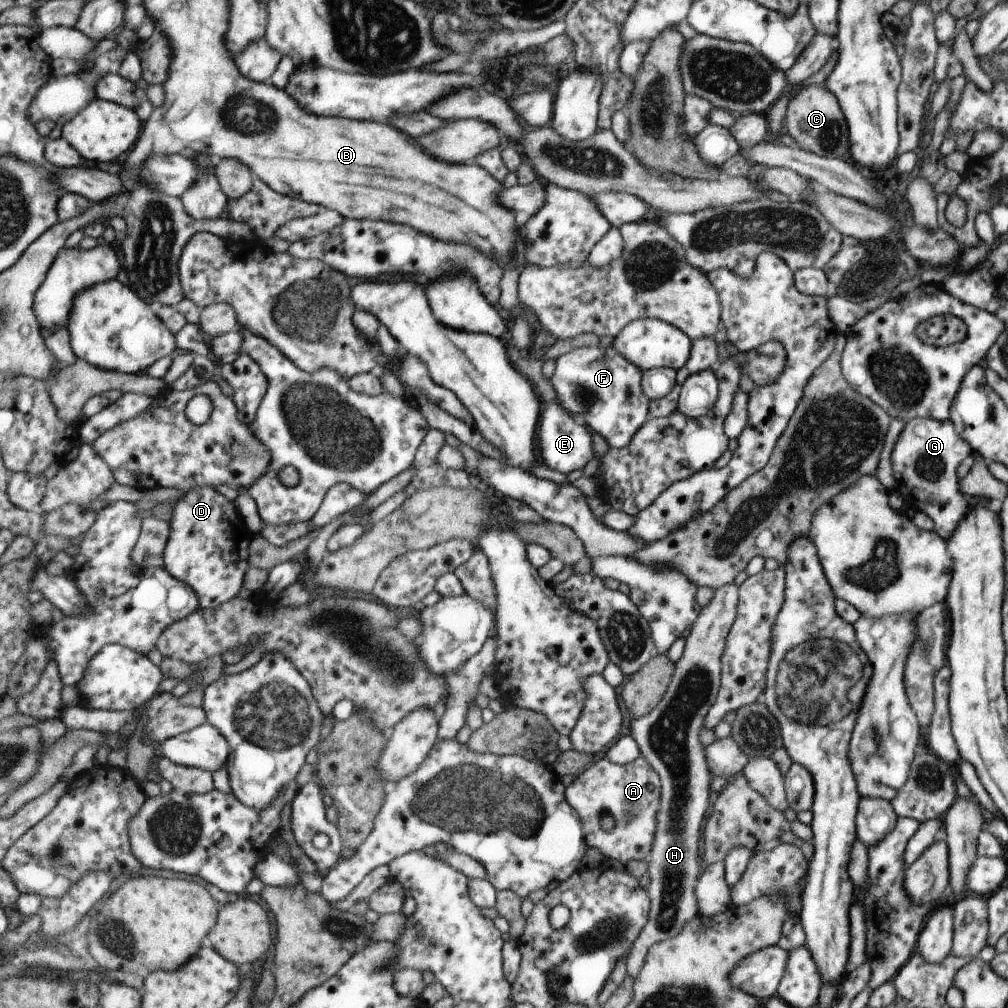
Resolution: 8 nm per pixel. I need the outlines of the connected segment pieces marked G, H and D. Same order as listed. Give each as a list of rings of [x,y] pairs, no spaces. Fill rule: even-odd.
[[[912,418],[904,423],[890,452],[894,485],[901,494],[906,508],[926,514],[933,522],[933,532],[943,539],[949,538],[959,520],[969,512],[971,496],[957,492],[957,464],[969,456],[970,446],[953,430],[951,421],[939,422],[932,418]]]
[[[731,582],[731,584],[723,585],[722,588],[717,588],[711,600],[704,607],[700,607],[695,622],[689,628],[689,634],[684,638],[682,654],[674,663],[674,674],[665,696],[650,713],[632,720],[630,724],[630,735],[638,746],[640,756],[653,768],[660,780],[659,808],[655,812],[655,834],[653,834],[651,850],[645,860],[646,874],[649,878],[646,889],[651,899],[650,920],[646,922],[645,928],[633,941],[627,958],[625,958],[625,968],[632,979],[639,973],[646,954],[655,944],[677,936],[683,930],[683,926],[687,926],[687,922],[691,922],[691,918],[698,916],[698,902],[694,896],[694,890],[695,882],[699,878],[697,870],[704,866],[701,863],[699,850],[697,850],[697,842],[699,842],[701,822],[705,818],[705,810],[709,806],[709,796],[711,796],[709,794],[710,769],[706,765],[705,748],[699,742],[699,730],[705,726],[705,716],[709,712],[710,706],[714,704],[715,697],[718,696],[719,658],[721,658],[725,638],[736,615],[737,601],[737,586]]]
[[[213,486],[193,488],[183,494],[181,500],[173,503],[173,518],[171,518],[171,536],[165,550],[165,566],[175,578],[187,582],[195,594],[199,596],[200,608],[215,610],[222,604],[233,600],[243,588],[243,580],[249,567],[249,546],[253,532],[239,516],[239,510],[235,508],[235,500],[227,500],[223,494],[219,494]]]

